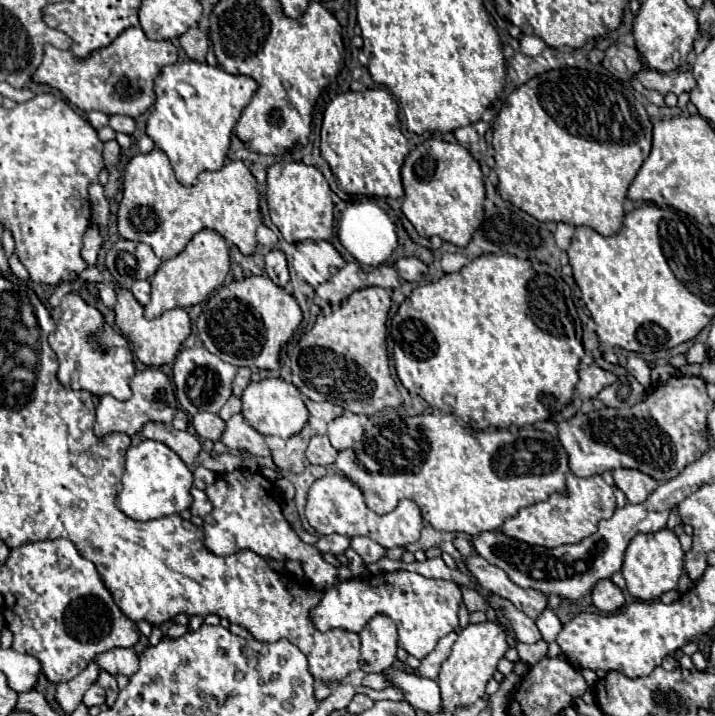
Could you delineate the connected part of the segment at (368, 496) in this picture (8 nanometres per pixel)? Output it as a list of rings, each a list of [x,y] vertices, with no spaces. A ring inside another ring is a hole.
[[[435,411],[430,414],[420,414],[420,416],[406,416],[406,418],[394,418],[390,420],[388,424],[378,424],[374,426],[370,432],[366,432],[362,436],[362,440],[348,448],[348,450],[342,450],[338,452],[338,458],[334,462],[334,470],[340,472],[342,476],[346,476],[356,488],[360,488],[360,492],[364,494],[364,500],[366,500],[366,506],[376,512],[376,514],[388,514],[392,512],[400,500],[408,498],[412,502],[416,502],[422,510],[422,518],[426,522],[432,524],[432,528],[440,530],[440,532],[464,532],[468,536],[480,536],[482,532],[494,532],[502,526],[504,520],[508,518],[514,518],[518,514],[520,508],[524,506],[532,506],[536,502],[542,502],[542,500],[548,500],[548,496],[552,492],[560,492],[564,490],[564,476],[570,472],[568,470],[568,456],[564,454],[564,450],[560,450],[560,444],[556,442],[556,436],[554,434],[548,434],[548,432],[538,432],[538,430],[532,430],[532,428],[520,428],[516,432],[510,432],[510,430],[474,430],[470,426],[464,426],[458,422],[456,416],[452,414],[444,414],[441,411]]]

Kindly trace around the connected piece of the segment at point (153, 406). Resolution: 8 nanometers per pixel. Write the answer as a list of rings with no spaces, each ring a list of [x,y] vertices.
[[[156,368],[136,372],[134,378],[130,380],[130,388],[132,388],[130,400],[120,402],[110,394],[100,398],[100,404],[96,406],[96,420],[94,420],[94,432],[98,436],[104,436],[108,432],[124,432],[128,436],[134,436],[150,420],[172,422],[178,404],[176,404],[176,396],[174,396],[174,386],[164,372],[160,372]]]

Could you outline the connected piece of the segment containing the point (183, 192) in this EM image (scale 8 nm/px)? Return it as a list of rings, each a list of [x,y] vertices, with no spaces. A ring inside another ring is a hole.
[[[154,148],[148,154],[136,154],[124,170],[124,198],[118,208],[118,232],[126,240],[152,246],[158,258],[178,256],[190,238],[204,230],[216,230],[236,244],[242,254],[256,248],[256,228],[260,224],[258,188],[252,172],[242,162],[226,162],[216,172],[202,172],[194,186],[182,186],[168,162],[168,156]]]

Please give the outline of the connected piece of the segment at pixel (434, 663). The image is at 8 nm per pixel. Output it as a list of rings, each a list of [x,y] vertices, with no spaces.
[[[454,632],[448,634],[448,636],[444,636],[444,638],[438,642],[436,650],[430,652],[430,654],[420,662],[420,668],[414,670],[414,668],[410,668],[410,666],[406,666],[406,664],[404,664],[404,668],[406,668],[410,674],[422,676],[422,678],[430,678],[430,680],[438,680],[440,666],[442,666],[442,662],[448,658],[454,640],[456,640],[456,634],[454,634]]]

